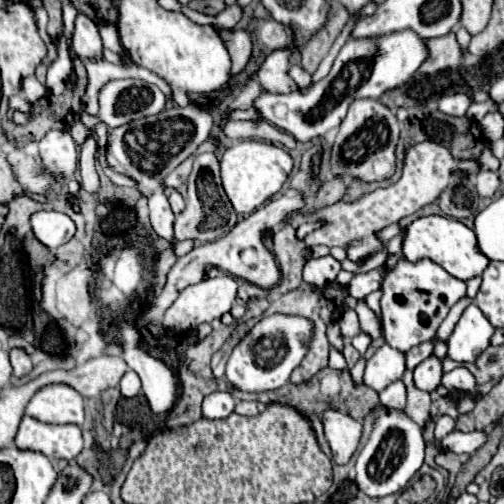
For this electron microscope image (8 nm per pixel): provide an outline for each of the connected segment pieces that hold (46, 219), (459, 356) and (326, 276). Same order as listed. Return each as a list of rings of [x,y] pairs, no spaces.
[[[55,210],[31,214],[31,228],[35,238],[49,250],[55,250],[61,244],[69,242],[75,234],[73,220],[67,214]]]
[[[469,304],[449,336],[447,356],[457,362],[473,362],[489,346],[493,332],[495,328],[483,312],[475,304]]]
[[[323,256],[323,258],[309,258],[305,268],[303,268],[303,280],[311,286],[325,288],[329,286],[335,276],[339,274],[341,264],[333,256]]]

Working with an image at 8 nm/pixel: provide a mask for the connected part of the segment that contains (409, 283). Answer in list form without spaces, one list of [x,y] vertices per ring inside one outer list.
[[[399,258],[397,266],[385,276],[381,290],[383,336],[391,348],[407,354],[413,346],[435,336],[439,324],[449,314],[449,308],[465,296],[467,284],[459,278],[453,278],[439,264],[427,258],[419,260],[417,264],[409,264],[405,258]]]

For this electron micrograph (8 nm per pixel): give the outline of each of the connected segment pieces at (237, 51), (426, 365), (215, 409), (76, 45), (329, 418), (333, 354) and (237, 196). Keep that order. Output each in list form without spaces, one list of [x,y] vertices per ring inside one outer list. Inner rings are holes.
[[[215,26],[217,34],[223,38],[225,48],[229,50],[231,56],[231,70],[233,72],[241,72],[245,68],[245,64],[251,58],[251,40],[249,34],[245,30],[223,30],[219,26]]]
[[[431,354],[415,368],[415,386],[423,392],[433,392],[441,384],[441,374],[441,360]]]
[[[213,392],[205,396],[201,404],[203,418],[209,418],[209,420],[227,418],[233,412],[233,408],[235,408],[235,398],[229,392]]]
[[[77,16],[75,34],[73,34],[73,52],[79,58],[101,60],[103,58],[103,42],[97,30],[97,24],[87,16]]]
[[[325,410],[321,418],[325,428],[325,438],[331,446],[335,464],[349,462],[361,440],[361,432],[363,432],[361,422],[339,410]]]
[[[333,346],[329,348],[329,368],[337,368],[337,370],[347,368],[347,362],[345,362],[343,354],[339,350],[335,350]]]
[[[241,140],[233,144],[221,158],[221,178],[223,188],[239,214],[251,214],[255,208],[263,206],[273,198],[285,184],[289,172],[293,170],[293,158],[279,146],[257,140]]]

